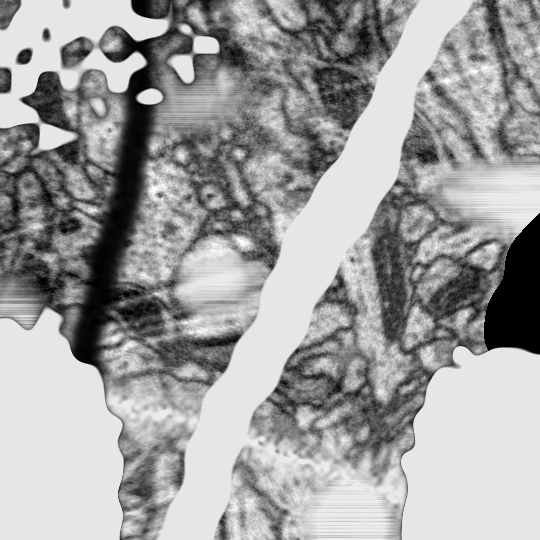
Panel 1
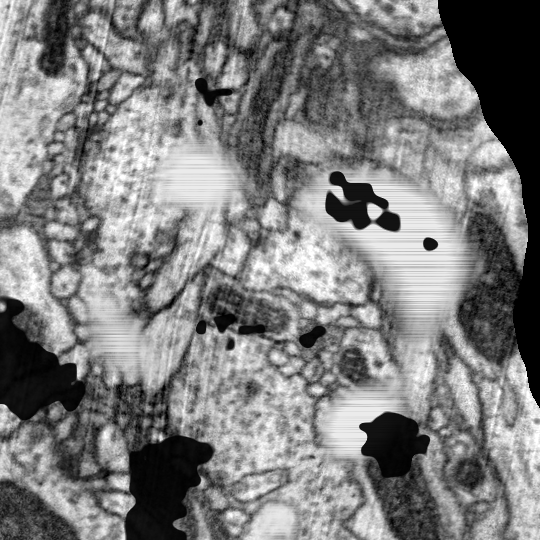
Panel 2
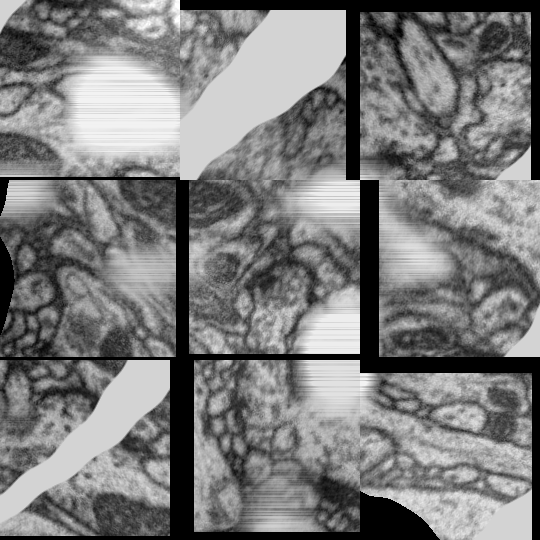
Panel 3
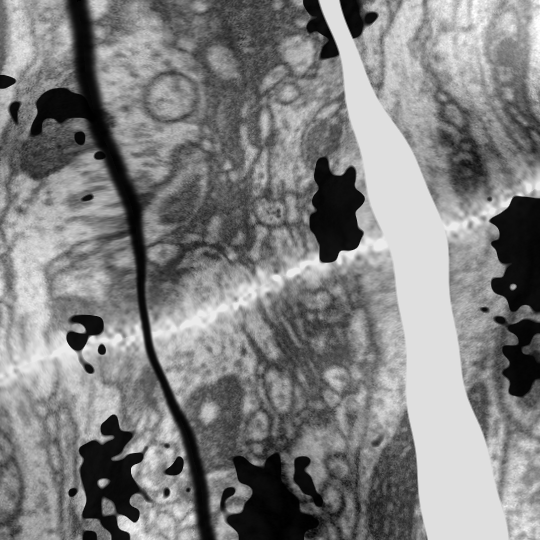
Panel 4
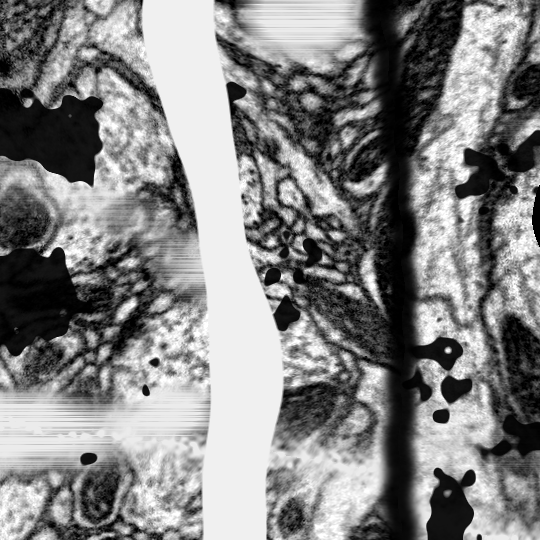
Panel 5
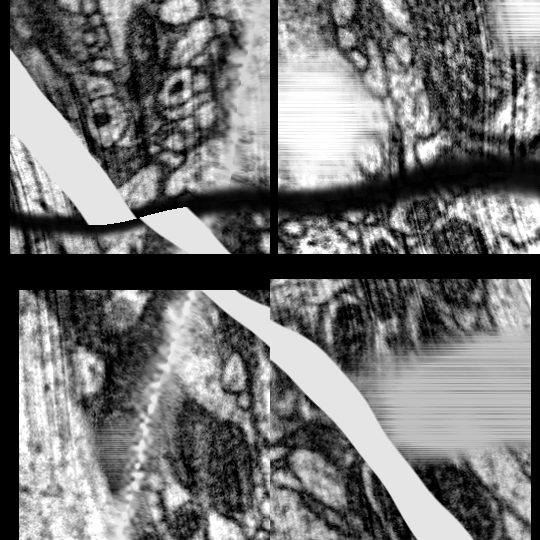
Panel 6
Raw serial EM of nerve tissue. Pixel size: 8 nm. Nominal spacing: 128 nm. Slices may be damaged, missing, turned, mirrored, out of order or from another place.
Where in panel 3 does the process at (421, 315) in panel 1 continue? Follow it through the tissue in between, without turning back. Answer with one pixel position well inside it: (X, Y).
(467, 417)

